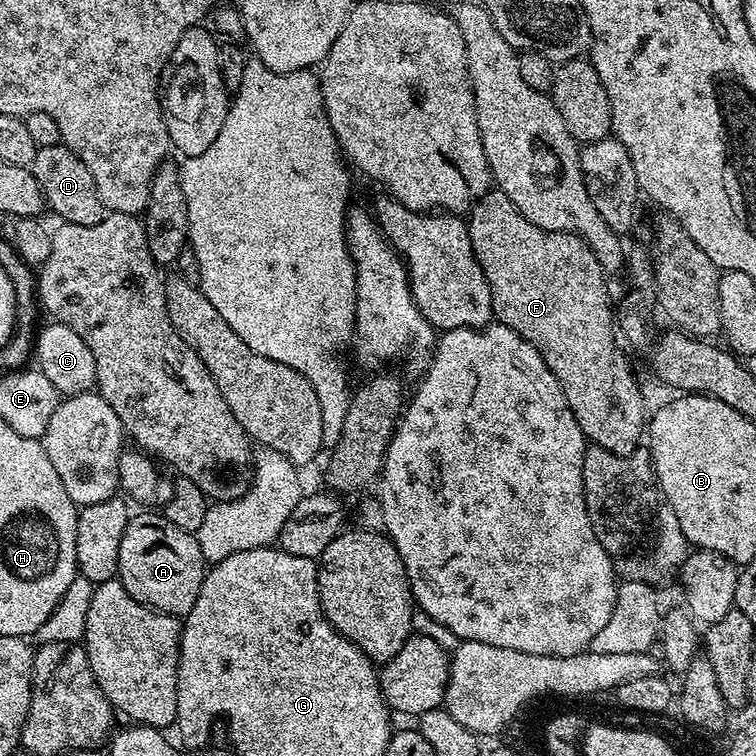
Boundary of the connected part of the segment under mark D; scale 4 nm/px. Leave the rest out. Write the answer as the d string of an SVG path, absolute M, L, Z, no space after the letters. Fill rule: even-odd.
M64 143L37 148L36 157L30 167L44 195L45 205L49 209L53 208L63 223L94 226L104 220L106 209L102 198L98 198L94 174L90 174L86 162L82 162L82 158L78 158L78 154L71 152Z

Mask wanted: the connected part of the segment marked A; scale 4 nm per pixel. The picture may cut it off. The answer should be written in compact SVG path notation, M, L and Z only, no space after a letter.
M144 510L141 516L133 515L126 526L126 534L122 534L122 546L118 546L118 579L120 584L137 600L155 612L164 612L168 616L183 618L194 606L204 581L206 563L202 550L198 546L195 535L186 530L178 530L174 522L170 522L156 510Z

